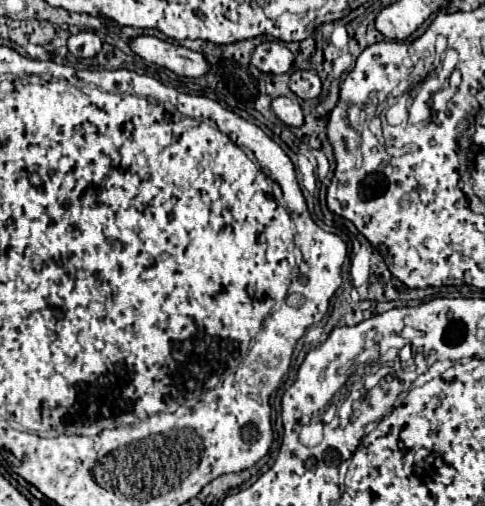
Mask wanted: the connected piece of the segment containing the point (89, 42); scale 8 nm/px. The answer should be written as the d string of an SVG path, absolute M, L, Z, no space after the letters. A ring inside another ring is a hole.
M80 31L68 39L68 49L76 57L94 57L102 49L102 41L94 31Z

